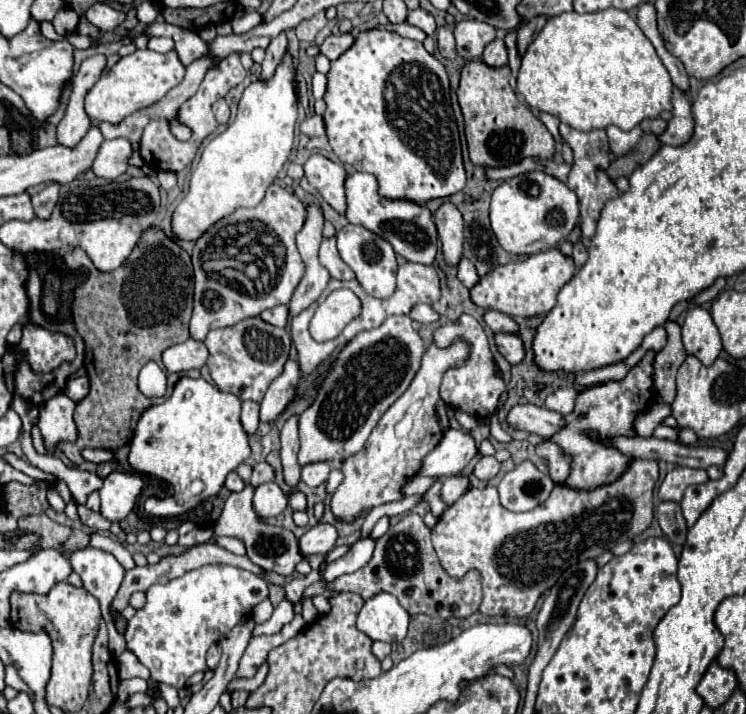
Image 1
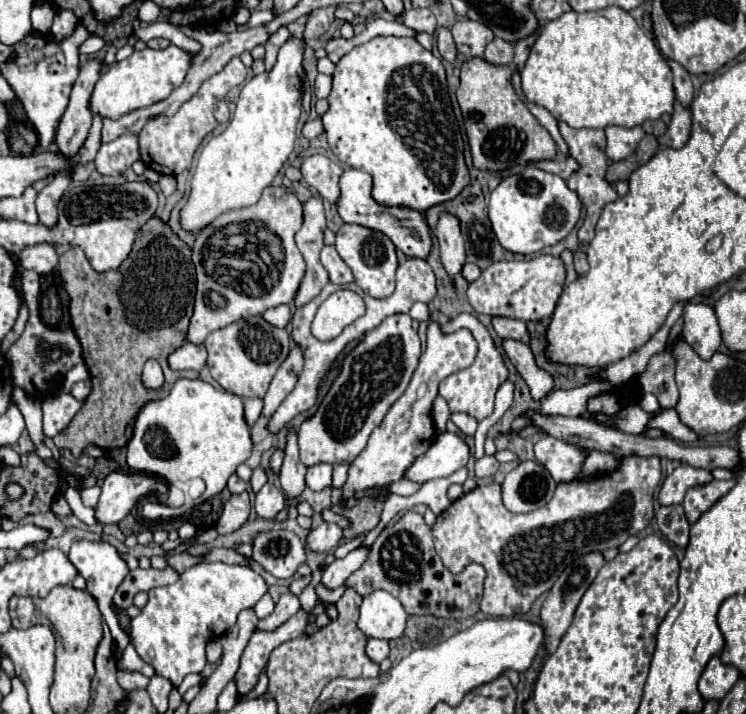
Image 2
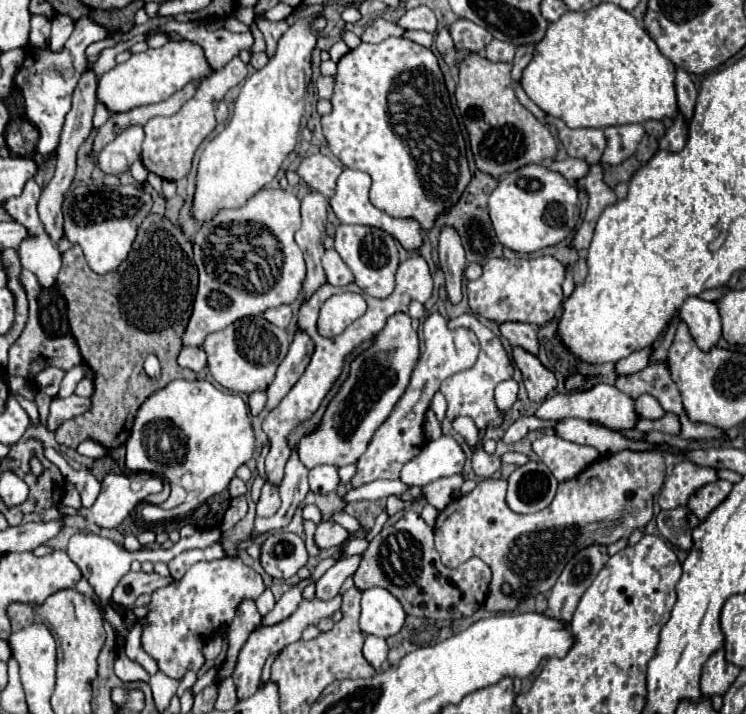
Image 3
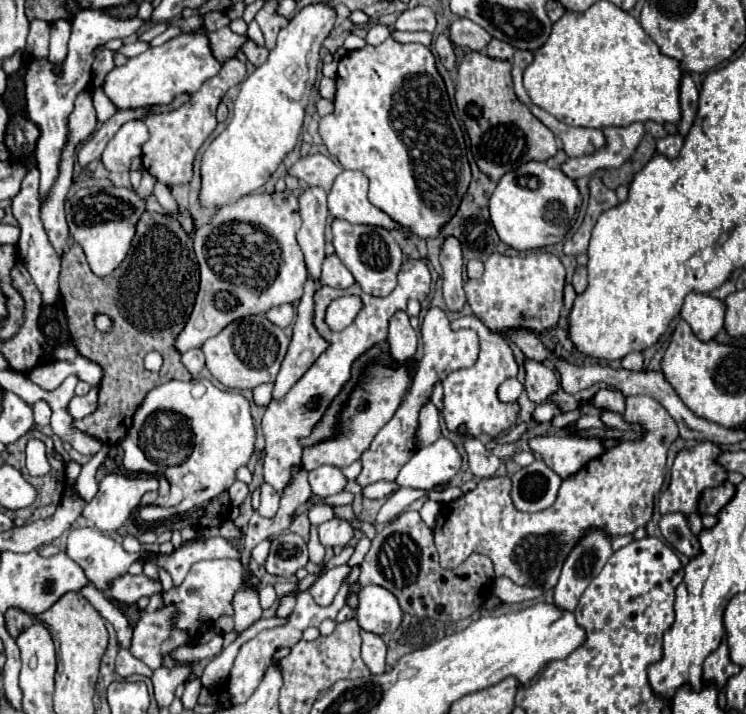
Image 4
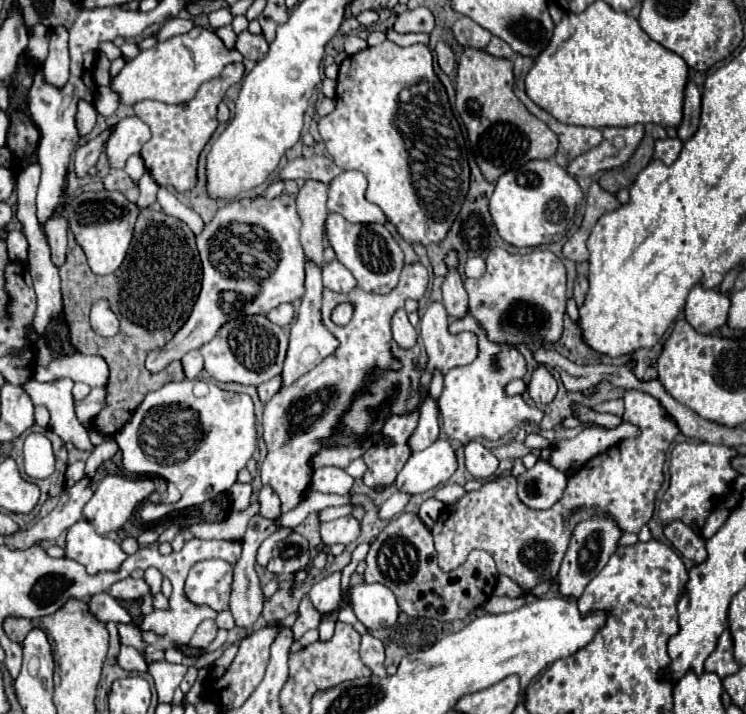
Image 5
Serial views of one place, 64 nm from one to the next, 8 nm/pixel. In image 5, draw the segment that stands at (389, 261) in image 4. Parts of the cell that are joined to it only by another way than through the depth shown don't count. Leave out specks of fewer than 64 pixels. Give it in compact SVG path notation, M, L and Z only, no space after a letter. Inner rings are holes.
M328 214L326 218L328 240L336 252L336 258L354 274L358 286L364 292L388 294L396 288L400 270L404 266L404 252L382 224L352 224L340 214Z

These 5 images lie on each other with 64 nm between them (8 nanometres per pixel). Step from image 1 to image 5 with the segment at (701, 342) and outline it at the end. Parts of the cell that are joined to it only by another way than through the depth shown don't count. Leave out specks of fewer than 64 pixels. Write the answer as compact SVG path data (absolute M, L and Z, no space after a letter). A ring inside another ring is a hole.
M694 286L686 298L684 316L692 328L700 334L712 334L726 324L730 308L730 296L718 290L704 290Z

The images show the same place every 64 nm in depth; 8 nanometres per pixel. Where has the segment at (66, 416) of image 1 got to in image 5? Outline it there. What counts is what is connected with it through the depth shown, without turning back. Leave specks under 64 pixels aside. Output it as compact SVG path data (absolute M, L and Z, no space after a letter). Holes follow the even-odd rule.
M92 388L92 392L86 398L74 402L76 416L82 424L86 424L92 416L96 416L96 412L100 412L104 408L104 396L106 396L104 388Z

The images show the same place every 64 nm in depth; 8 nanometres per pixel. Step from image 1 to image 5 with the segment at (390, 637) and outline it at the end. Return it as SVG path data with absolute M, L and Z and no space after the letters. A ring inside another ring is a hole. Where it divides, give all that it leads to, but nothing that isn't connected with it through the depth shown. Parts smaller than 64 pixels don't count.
M358 584L352 588L350 606L354 608L356 618L368 630L382 630L396 624L400 608L396 596L384 584Z

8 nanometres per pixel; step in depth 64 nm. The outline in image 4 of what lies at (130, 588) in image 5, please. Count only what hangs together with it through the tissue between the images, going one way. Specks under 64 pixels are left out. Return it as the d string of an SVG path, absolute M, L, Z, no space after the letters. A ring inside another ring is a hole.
M124 574L124 576L120 576L120 580L116 580L116 584L112 584L110 598L118 600L122 604L136 604L138 598L152 596L156 592L162 592L160 580L152 580L144 574L138 574L138 576Z

